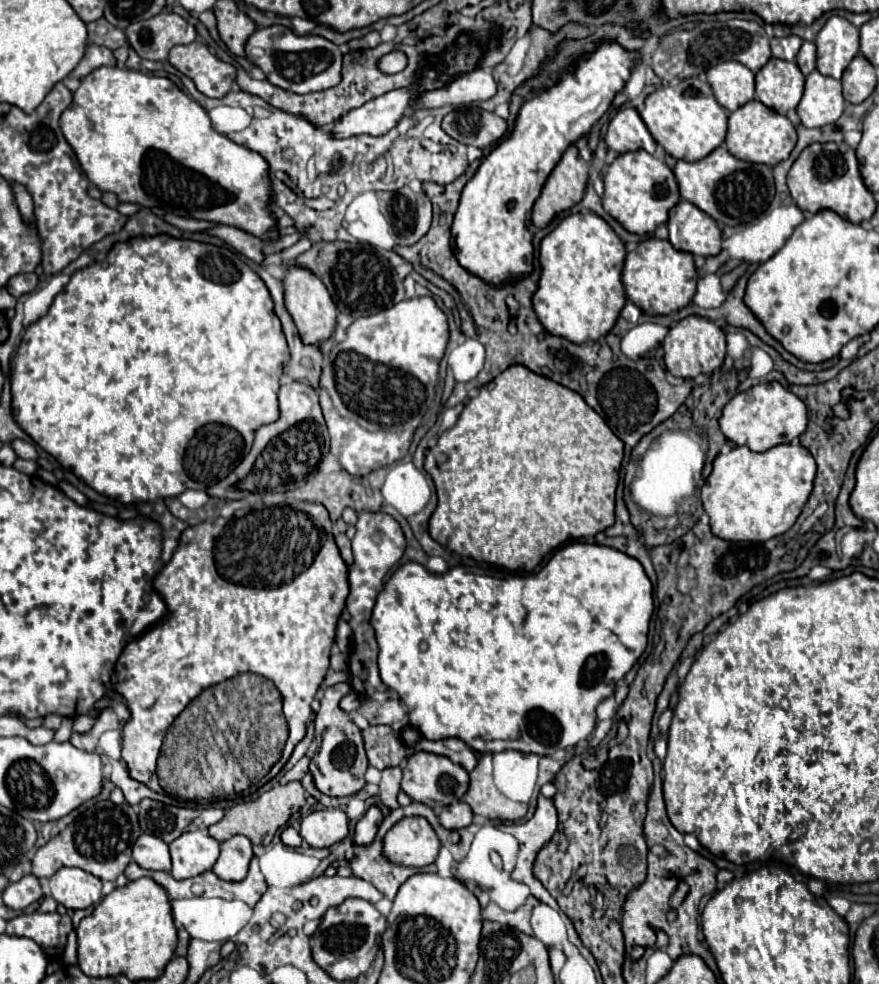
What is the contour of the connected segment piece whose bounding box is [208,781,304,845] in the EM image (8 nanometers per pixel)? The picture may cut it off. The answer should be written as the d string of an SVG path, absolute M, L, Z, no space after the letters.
M290 781L286 785L276 785L270 791L262 793L258 799L254 801L246 801L246 803L238 803L234 807L230 807L224 815L222 821L214 823L208 831L216 841L226 841L238 833L246 835L254 845L268 845L274 837L274 833L286 825L286 821L290 819L290 815L294 811L298 811L304 805L304 787L298 781Z

